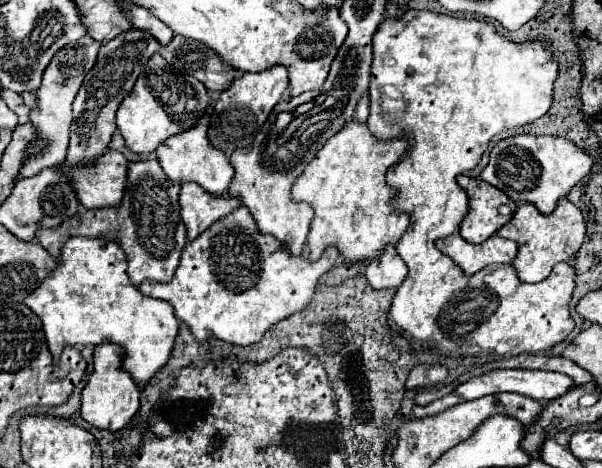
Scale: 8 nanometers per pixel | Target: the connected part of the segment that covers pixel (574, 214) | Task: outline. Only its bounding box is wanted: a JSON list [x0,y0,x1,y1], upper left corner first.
[497,198,585,282]

